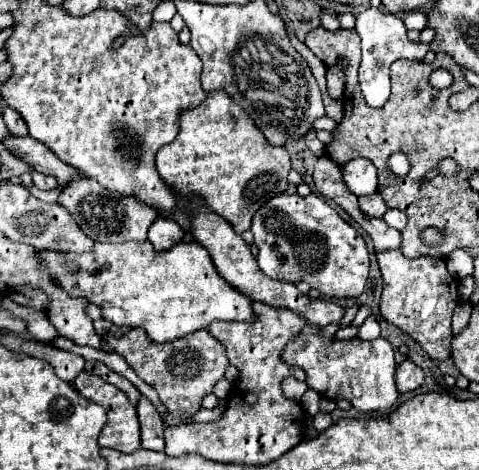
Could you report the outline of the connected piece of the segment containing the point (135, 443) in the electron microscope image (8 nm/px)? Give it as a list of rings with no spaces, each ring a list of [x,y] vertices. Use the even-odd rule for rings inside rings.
[[[83,371],[83,373],[77,375],[77,379],[73,381],[73,387],[85,399],[89,399],[93,403],[99,403],[107,411],[107,425],[103,427],[103,431],[99,435],[99,445],[101,447],[111,447],[111,449],[117,449],[121,453],[133,453],[133,451],[137,451],[141,447],[141,431],[139,431],[137,411],[135,411],[135,405],[127,399],[127,395],[123,395],[123,391],[119,391],[111,383],[105,383],[101,377],[89,375],[87,371]]]

